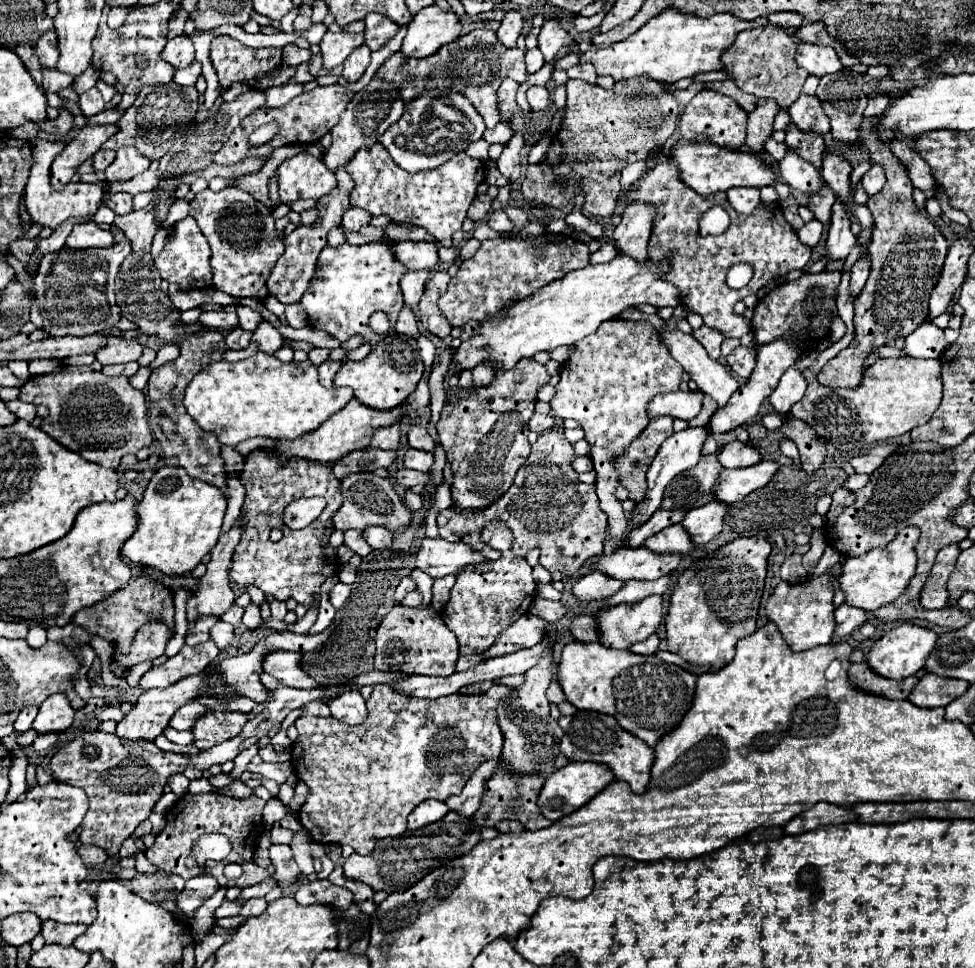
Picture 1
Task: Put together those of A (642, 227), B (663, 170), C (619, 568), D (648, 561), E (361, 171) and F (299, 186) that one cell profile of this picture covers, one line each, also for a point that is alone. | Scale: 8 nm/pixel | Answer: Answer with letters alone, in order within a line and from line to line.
A
B
C D
E
F

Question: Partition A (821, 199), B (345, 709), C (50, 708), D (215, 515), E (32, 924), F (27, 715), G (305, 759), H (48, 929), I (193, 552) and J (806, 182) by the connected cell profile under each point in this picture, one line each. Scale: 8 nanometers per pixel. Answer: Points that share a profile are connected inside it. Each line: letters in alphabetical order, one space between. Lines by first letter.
A
B
C
D I
E
F
G
H
J

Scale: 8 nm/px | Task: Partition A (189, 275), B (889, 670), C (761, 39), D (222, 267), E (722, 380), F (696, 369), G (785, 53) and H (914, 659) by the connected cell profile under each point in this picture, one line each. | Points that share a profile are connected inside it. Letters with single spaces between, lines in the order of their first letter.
A
B H
C G
D
E F

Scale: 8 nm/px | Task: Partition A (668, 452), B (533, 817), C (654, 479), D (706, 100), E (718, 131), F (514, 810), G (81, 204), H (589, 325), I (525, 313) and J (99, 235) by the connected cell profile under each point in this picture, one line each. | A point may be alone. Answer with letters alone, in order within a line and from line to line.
A C
B F
D E
G
H I
J

